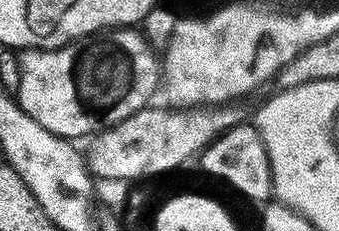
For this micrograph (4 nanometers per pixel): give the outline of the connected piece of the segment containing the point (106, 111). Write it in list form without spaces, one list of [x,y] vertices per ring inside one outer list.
[[[111,27],[70,41],[59,49],[24,49],[18,54],[21,83],[17,90],[19,106],[23,108],[45,131],[68,139],[90,138],[104,129],[129,119],[137,111],[152,104],[151,96],[161,85],[161,61],[156,50],[147,44],[146,37],[135,27]]]

